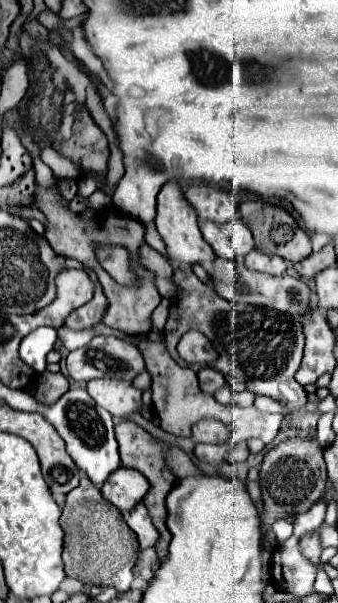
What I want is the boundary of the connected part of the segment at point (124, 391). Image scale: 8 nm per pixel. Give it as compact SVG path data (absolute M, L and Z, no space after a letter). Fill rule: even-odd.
M100 378L88 382L88 394L94 402L106 408L116 420L124 418L130 412L140 410L142 392L132 384L116 378Z

